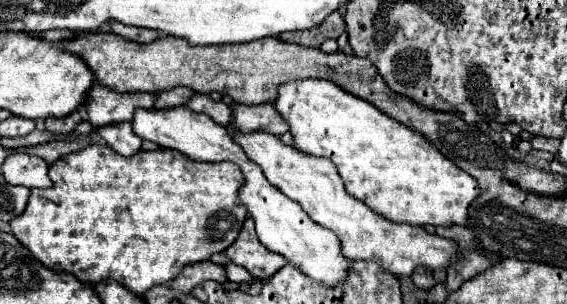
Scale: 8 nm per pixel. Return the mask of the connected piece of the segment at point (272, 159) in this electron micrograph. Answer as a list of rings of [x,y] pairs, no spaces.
[[[234,132],[234,140],[244,148],[250,160],[260,164],[264,176],[280,188],[288,198],[296,200],[304,212],[324,228],[330,228],[346,252],[342,252],[350,262],[354,260],[374,260],[386,272],[396,278],[412,276],[418,266],[430,270],[448,270],[452,260],[460,256],[460,248],[454,240],[440,238],[438,234],[428,234],[422,226],[396,224],[368,208],[364,202],[346,194],[344,184],[336,172],[336,166],[326,158],[308,156],[292,146],[284,146],[278,136],[268,132],[240,134]]]

